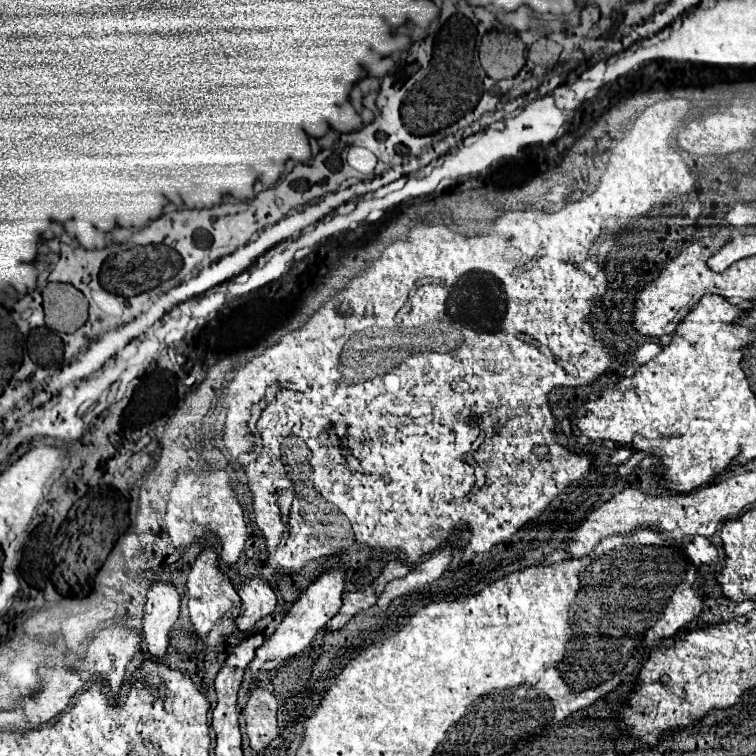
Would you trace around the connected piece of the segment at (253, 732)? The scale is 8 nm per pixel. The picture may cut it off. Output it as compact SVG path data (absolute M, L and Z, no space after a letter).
M254 689L246 705L246 733L250 735L250 747L256 753L264 753L268 743L278 735L276 725L278 703L266 689Z

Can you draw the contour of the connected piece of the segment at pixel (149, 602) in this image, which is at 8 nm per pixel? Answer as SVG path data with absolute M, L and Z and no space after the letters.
M156 583L148 591L142 615L142 633L150 657L162 659L168 647L168 631L176 623L180 611L180 595L172 585Z

